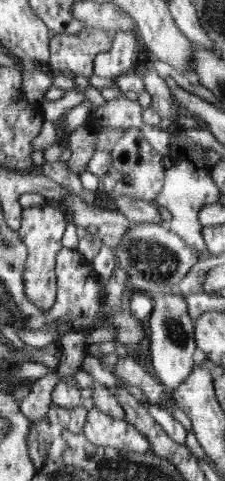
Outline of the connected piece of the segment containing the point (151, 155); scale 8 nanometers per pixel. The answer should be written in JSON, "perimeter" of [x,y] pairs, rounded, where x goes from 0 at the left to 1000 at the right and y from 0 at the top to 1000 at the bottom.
{"perimeter":[[[596,266],[556,270],[493,314],[493,345],[444,372],[444,391],[493,412],[564,405],[689,426],[693,412],[720,397],[738,351],[724,345],[724,322],[707,322],[640,281]]]}

